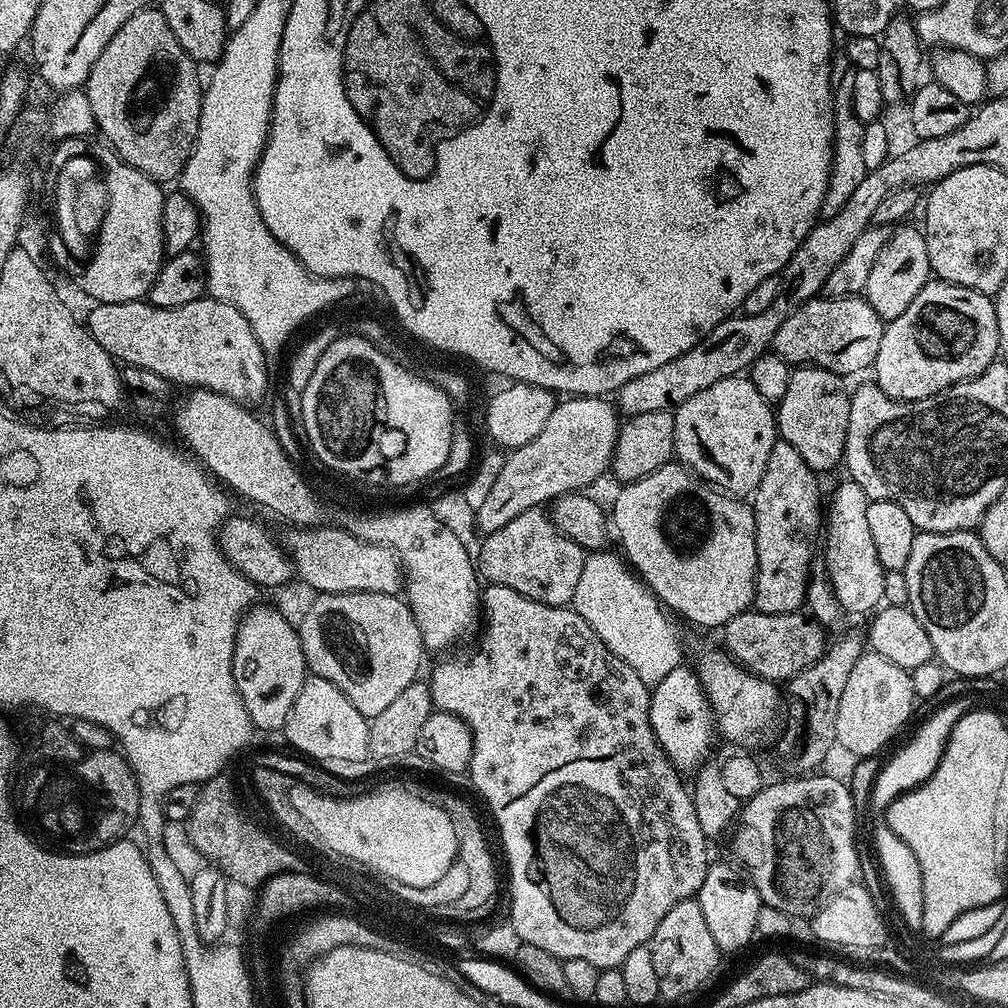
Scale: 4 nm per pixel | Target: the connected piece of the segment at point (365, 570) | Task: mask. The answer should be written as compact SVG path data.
M292 526L282 543L292 560L295 575L313 588L313 593L377 592L397 595L402 588L402 569L395 552L350 535L339 526Z

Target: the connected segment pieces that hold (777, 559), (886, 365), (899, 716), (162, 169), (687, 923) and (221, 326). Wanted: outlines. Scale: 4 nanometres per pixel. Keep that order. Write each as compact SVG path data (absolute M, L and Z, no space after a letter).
M777 439L775 446L770 450L770 459L766 461L766 474L762 474L762 482L758 482L756 491L751 493L750 496L752 513L754 514L754 530L756 531L756 589L752 599L755 611L762 614L790 614L791 612L801 611L805 607L810 579L808 567L812 564L812 551L815 548L817 551L818 537L822 532L822 496L820 500L820 488L816 485L816 480L818 480L817 473L813 472L810 466L806 466L802 454L798 454L798 450L794 450L794 446L790 446L790 442Z
M939 278L929 280L918 298L898 314L898 318L887 321L882 334L882 346L878 346L878 358L874 365L874 383L895 400L921 400L930 398L963 380L973 380L997 359L998 318L996 305L991 295L975 292L966 286L951 284Z
M868 650L854 662L842 702L838 702L836 744L844 747L852 758L875 756L900 732L900 727L912 716L912 704L917 703L912 685L912 673L902 666L894 666L890 658Z
M149 6L134 14L110 38L106 50L98 54L98 62L88 75L86 91L90 110L94 110L94 118L99 135L104 135L112 143L117 157L146 174L151 180L165 182L175 181L184 171L186 162L196 145L198 138L198 122L200 121L200 101L202 99L202 80L196 77L198 65L195 60L182 50L178 38L174 38L174 30L166 23L159 7Z
M696 898L678 902L674 910L670 910L670 914L658 922L658 930L654 930L650 947L654 954L654 970L658 974L660 994L665 1001L680 1000L695 988L702 987L722 959L720 947L710 935L706 918L702 918L702 906Z
M201 298L177 308L159 308L141 299L118 305L93 303L91 307L86 319L88 333L117 362L154 370L154 374L162 374L162 378L173 385L188 384L189 389L208 388L245 406L256 406L268 392L268 364L264 361L266 350L258 342L250 322L232 304Z

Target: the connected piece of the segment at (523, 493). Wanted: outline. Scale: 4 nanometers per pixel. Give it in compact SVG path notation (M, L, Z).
M599 396L561 399L540 433L526 446L513 448L505 455L501 472L493 475L490 494L475 510L477 533L502 530L510 518L518 518L526 510L547 505L567 492L591 489L588 487L611 469L621 423L611 399Z

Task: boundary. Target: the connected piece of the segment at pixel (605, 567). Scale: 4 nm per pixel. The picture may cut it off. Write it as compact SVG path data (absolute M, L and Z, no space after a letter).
M592 550L585 555L582 578L578 578L578 590L574 590L571 607L644 684L655 686L670 670L681 667L684 648L680 645L680 636L668 621L669 613L664 605L647 584L627 563L616 564L615 554L608 551Z

